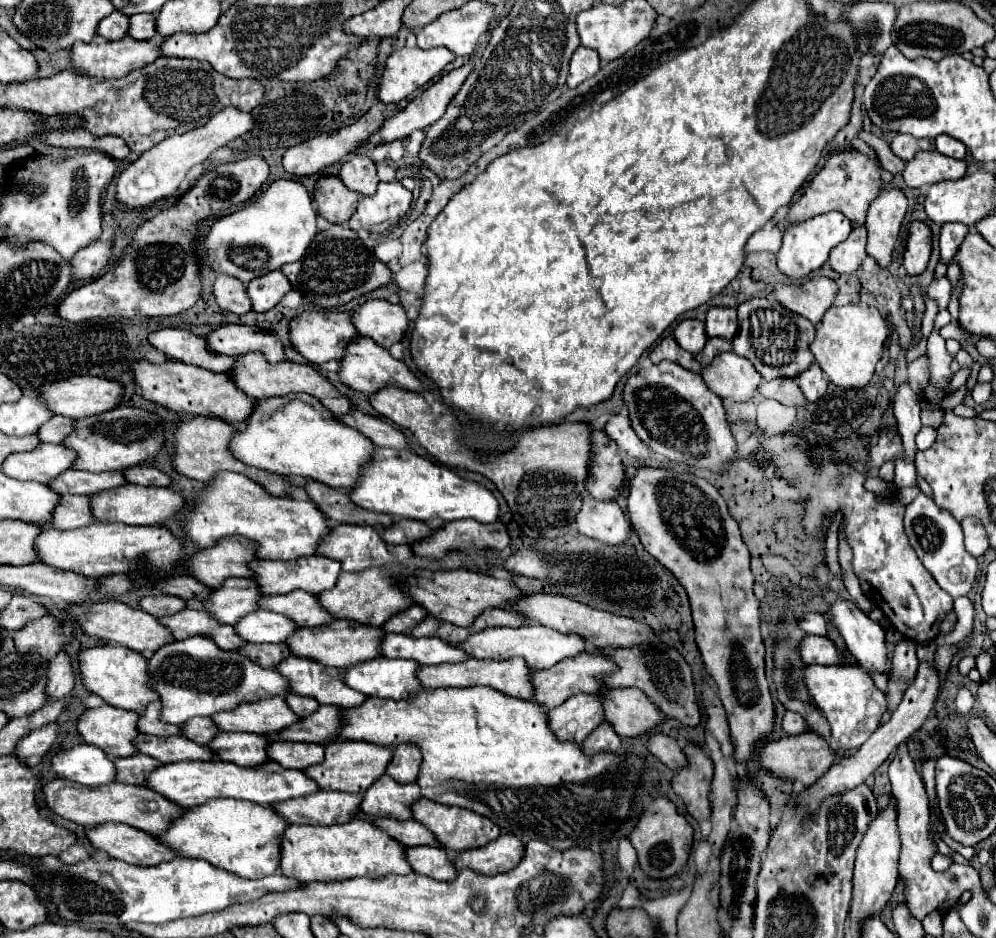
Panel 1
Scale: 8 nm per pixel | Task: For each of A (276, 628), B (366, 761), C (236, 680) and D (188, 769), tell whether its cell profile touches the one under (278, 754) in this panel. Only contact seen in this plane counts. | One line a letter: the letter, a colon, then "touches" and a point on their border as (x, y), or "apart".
A: apart
B: touches (318, 762)
C: apart
D: touches (283, 767)

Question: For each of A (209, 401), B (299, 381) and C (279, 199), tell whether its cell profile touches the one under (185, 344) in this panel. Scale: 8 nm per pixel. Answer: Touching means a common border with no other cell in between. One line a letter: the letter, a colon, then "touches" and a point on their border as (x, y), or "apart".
A: touches (197, 366)
B: touches (230, 367)
C: apart

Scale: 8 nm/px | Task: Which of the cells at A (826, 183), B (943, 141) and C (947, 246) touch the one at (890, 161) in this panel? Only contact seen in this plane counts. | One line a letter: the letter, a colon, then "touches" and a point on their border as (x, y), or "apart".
A: touches (879, 162)
B: apart
C: apart

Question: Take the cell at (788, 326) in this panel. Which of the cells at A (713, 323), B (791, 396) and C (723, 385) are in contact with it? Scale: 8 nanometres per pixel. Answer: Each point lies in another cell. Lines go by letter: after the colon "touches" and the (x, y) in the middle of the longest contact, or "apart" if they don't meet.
A: touches (737, 322)
B: touches (778, 377)
C: touches (751, 363)

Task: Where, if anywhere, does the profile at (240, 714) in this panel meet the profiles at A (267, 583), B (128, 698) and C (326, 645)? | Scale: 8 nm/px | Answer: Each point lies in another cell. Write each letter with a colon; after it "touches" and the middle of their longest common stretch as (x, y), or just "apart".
A: apart
B: apart
C: apart

